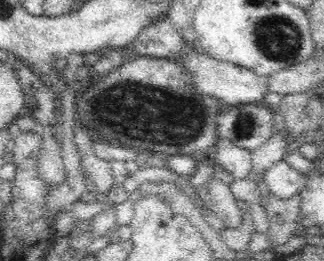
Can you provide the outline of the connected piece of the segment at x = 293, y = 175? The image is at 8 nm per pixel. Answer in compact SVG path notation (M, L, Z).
M284 159L270 166L262 178L270 195L281 200L297 196L305 188L307 180L306 175L293 170Z

